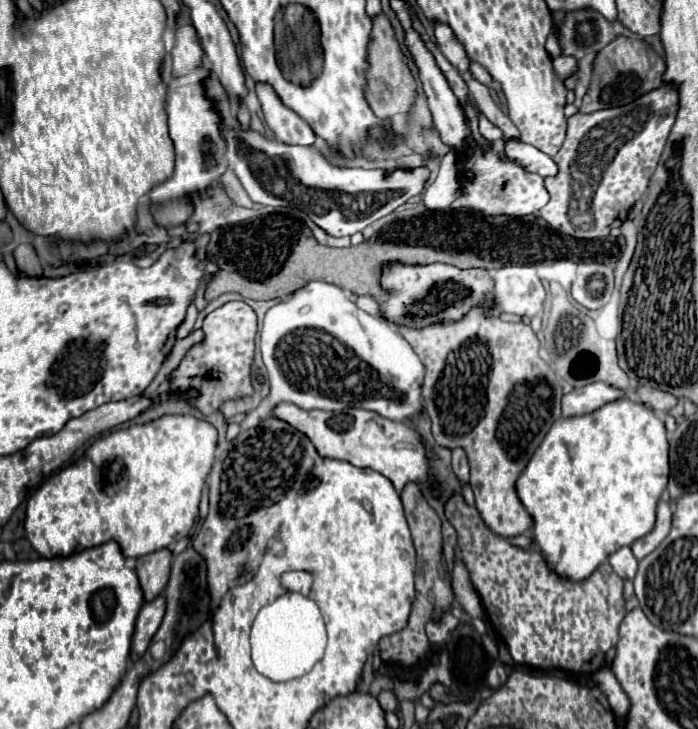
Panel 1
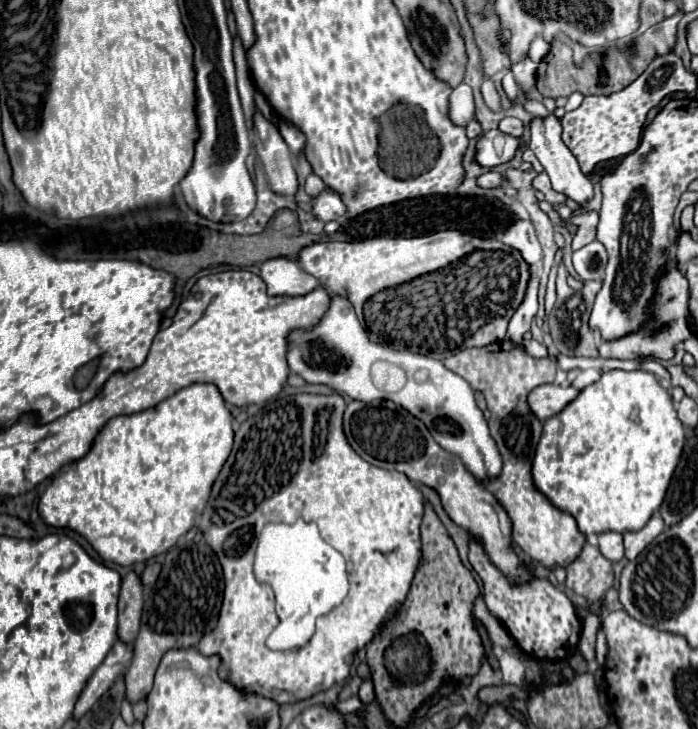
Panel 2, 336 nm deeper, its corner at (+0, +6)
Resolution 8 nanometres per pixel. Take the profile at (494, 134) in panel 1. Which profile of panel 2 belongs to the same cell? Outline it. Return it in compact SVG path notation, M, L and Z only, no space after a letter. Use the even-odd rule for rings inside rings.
M504 117L500 121L498 129L512 135L512 137L522 137L524 135L524 123L520 119L516 119L516 117Z

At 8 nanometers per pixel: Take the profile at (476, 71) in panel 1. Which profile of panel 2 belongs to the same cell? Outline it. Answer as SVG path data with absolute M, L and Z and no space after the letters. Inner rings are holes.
M524 59L524 61L520 61L520 63L516 63L512 67L514 79L520 85L520 89L530 91L530 89L536 87L536 67L538 65L534 61L530 61L530 59Z

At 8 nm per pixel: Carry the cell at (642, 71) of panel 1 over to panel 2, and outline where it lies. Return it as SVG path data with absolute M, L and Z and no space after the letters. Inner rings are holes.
M678 11L676 15L656 23L654 27L650 27L648 31L644 31L640 37L636 37L636 41L630 47L622 47L622 49L608 49L604 53L592 53L584 59L584 63L578 67L572 61L560 61L556 59L556 41L552 41L554 51L548 53L536 71L536 89L542 93L542 97L568 97L570 93L578 91L582 95L610 95L616 91L622 91L624 87L628 87L648 65L654 57L658 55L666 55L672 51L674 43L676 43L676 25L682 17L682 11Z

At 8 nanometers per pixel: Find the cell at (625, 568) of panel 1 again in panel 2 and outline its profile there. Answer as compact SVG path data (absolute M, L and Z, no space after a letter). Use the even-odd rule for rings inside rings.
M616 531L600 533L598 535L598 549L608 561L620 561L624 557L624 545L622 545L622 535Z

